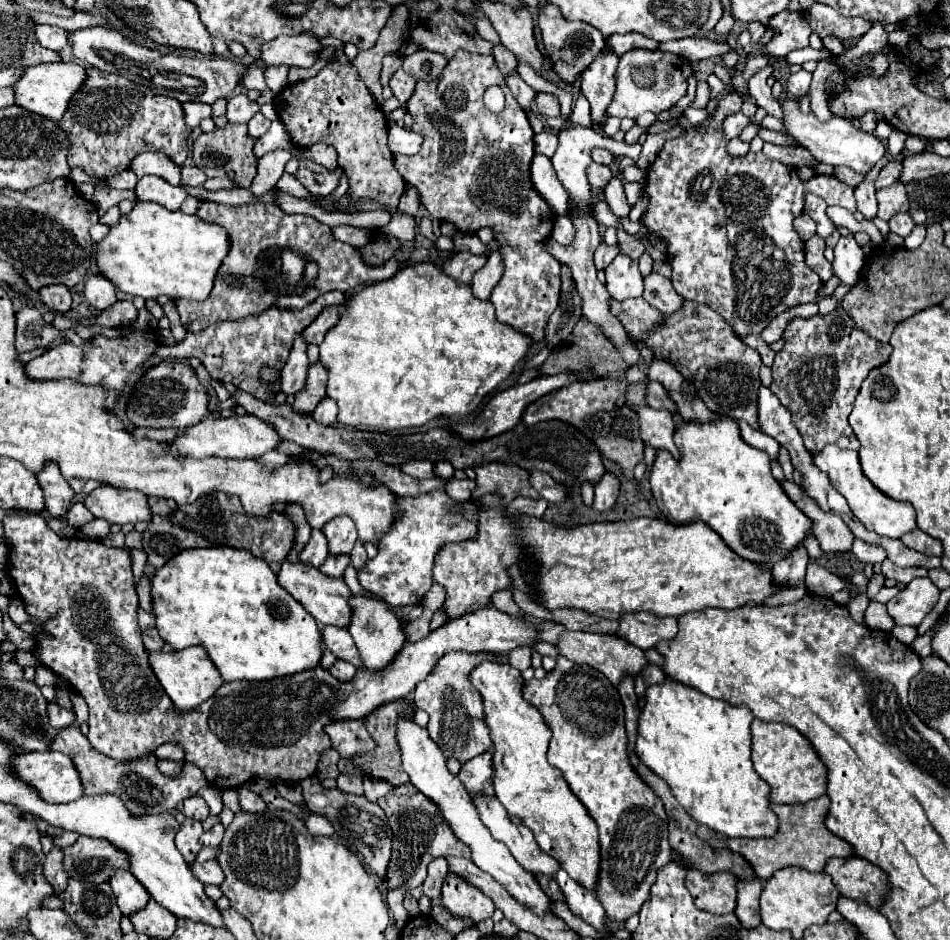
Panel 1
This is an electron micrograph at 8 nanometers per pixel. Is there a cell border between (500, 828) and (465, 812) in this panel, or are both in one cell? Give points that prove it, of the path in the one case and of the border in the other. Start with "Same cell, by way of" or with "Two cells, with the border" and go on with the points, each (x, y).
Two cells, with the border (473, 800), (481, 822), (487, 827), (491, 836), (505, 844), (513, 858), (527, 872), (536, 875)

